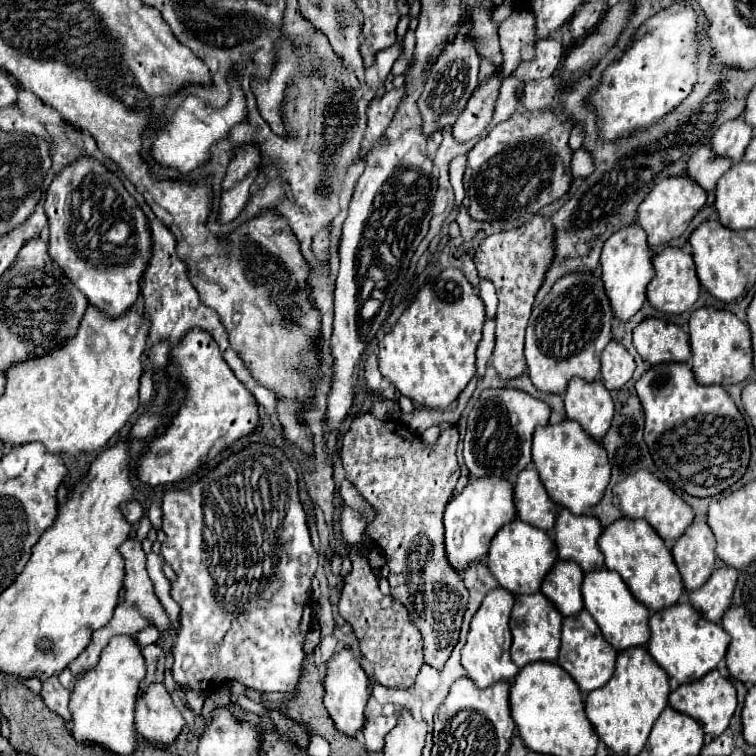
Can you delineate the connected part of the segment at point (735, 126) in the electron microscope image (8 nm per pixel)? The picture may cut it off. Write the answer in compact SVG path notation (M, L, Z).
M735 118L725 122L711 138L711 150L717 156L729 158L731 162L739 162L745 154L747 144L751 142L753 136L753 128L743 122L743 118Z

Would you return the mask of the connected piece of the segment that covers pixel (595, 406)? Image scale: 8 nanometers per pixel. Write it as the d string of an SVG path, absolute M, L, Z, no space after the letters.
M573 378L565 394L567 418L583 426L583 430L595 438L603 440L613 420L613 400L609 390L601 382L583 382Z

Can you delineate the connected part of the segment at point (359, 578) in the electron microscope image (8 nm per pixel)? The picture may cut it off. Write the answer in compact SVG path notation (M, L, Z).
M345 502L341 504L341 534L347 544L347 554L353 562L353 572L347 576L341 600L339 600L339 614L351 624L363 656L375 668L375 680L387 688L401 688L401 684L415 684L415 678L423 666L423 638L419 628L409 618L407 608L391 596L385 596L379 590L377 578L369 568L367 560L361 558L361 538L367 528L367 520L361 512L349 508Z

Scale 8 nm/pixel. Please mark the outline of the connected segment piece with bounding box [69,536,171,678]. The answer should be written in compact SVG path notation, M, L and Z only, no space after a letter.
M131 536L131 538L127 538L127 540L119 546L119 552L121 552L121 556L125 558L125 578L123 578L125 596L123 596L123 600L119 602L119 606L115 608L115 614L113 614L113 618L109 620L109 624L93 634L91 646L89 646L79 658L75 658L75 660L69 664L69 670L71 670L73 678L77 678L79 674L83 674L83 672L87 672L87 670L91 670L91 668L97 666L101 650L107 646L107 642L109 642L113 636L135 636L137 632L141 632L141 630L147 628L147 626L155 626L159 632L165 632L165 630L171 628L171 622L169 622L169 618L167 618L167 614L165 614L165 610L163 610L159 598L155 596L153 584L151 584L151 580L149 580L149 576L147 576L147 570L145 570L145 552L141 550L141 542Z

